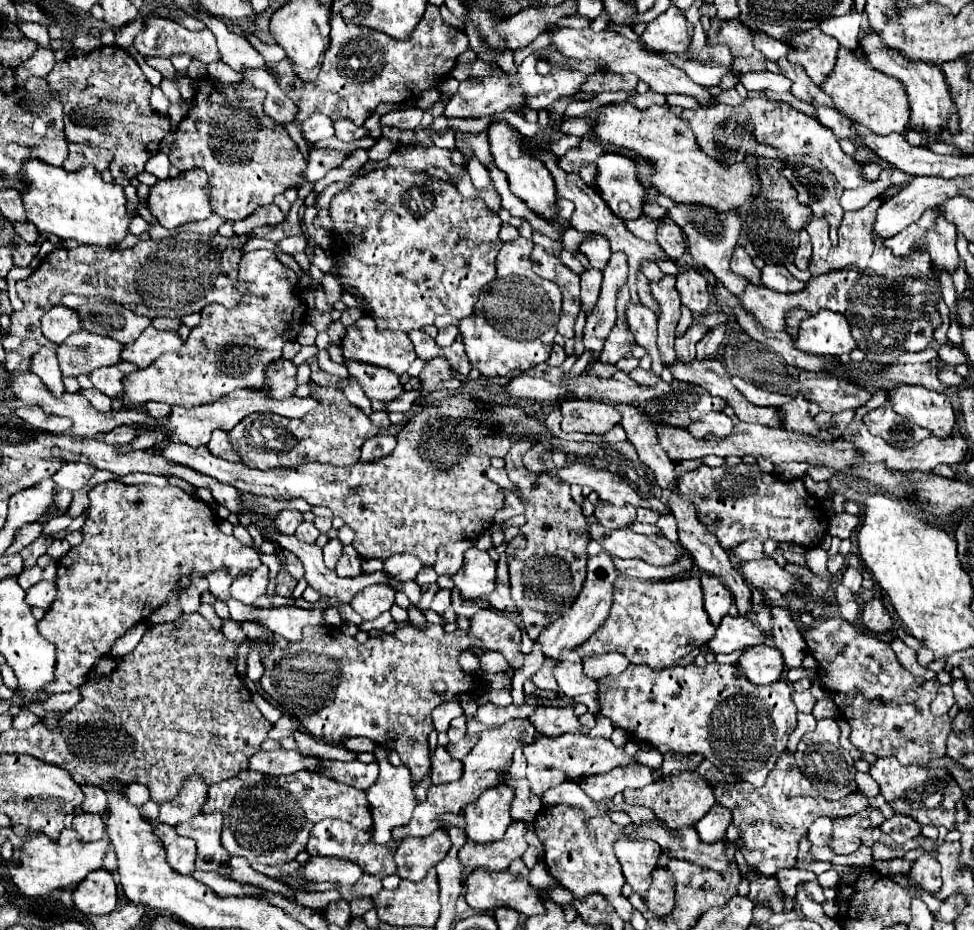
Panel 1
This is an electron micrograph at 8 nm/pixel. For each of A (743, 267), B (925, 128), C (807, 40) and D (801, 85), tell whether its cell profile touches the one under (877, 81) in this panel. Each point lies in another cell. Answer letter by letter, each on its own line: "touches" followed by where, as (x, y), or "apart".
A: apart
B: touches (899, 81)
C: touches (833, 68)
D: touches (829, 97)

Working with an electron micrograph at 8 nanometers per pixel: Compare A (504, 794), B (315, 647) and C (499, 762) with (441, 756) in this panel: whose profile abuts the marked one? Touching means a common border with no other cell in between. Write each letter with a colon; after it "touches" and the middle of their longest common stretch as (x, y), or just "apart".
A: apart
B: touches (430, 762)
C: touches (456, 779)

